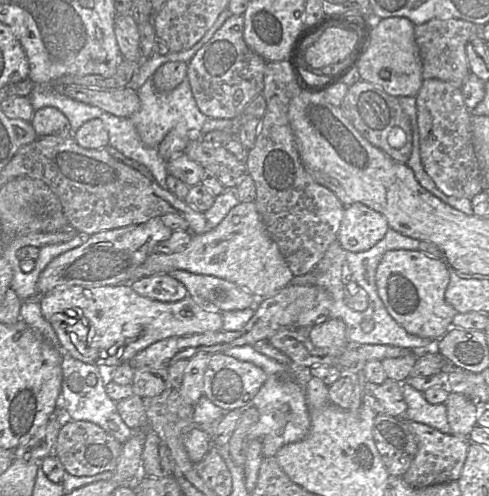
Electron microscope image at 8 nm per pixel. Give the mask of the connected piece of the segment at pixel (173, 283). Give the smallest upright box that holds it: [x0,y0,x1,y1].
[129,273,188,302]

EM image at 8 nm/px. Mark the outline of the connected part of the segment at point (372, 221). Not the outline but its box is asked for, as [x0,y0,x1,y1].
[337,202,389,252]

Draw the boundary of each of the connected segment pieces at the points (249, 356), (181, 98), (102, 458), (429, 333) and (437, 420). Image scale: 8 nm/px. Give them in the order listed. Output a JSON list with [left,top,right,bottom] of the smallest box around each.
[[223,345,311,459],[130,77,208,148],[52,421,122,476],[376,250,457,340],[401,384,452,434]]

